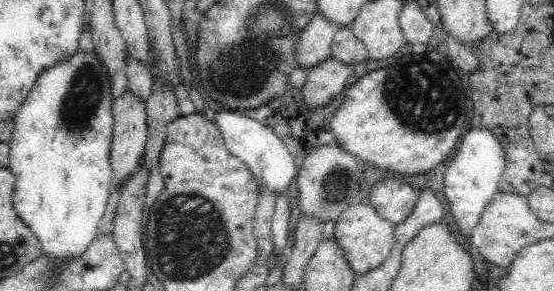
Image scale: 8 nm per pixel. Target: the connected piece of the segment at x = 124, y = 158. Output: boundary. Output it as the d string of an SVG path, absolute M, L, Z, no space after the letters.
M130 89L115 97L114 137L110 149L110 164L114 179L112 185L120 183L126 175L135 171L138 159L143 157L148 141L146 102L135 97Z

